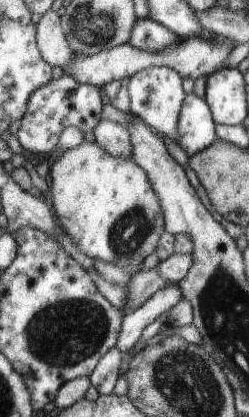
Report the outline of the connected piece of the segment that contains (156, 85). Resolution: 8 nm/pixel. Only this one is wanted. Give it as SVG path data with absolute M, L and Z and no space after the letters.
M153 66L134 73L129 78L128 96L130 99L129 110L138 118L142 118L146 124L158 130L160 134L166 134L174 142L180 142L179 122L182 104L185 102L186 92L182 88L182 75L170 67Z

